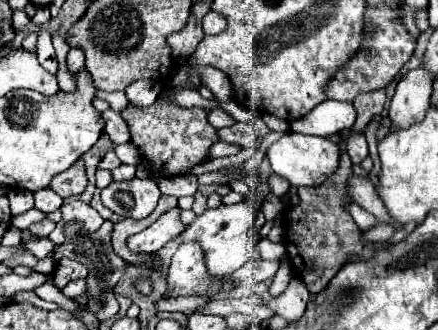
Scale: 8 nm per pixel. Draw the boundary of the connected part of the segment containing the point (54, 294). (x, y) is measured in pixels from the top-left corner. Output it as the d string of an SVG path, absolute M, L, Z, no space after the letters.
M50 278L50 282L46 282L46 286L38 286L36 294L38 294L42 300L48 300L48 302L56 302L56 304L60 304L60 306L62 306L64 310L68 310L68 312L74 312L74 310L78 308L76 302L72 302L70 298L66 298L66 296L62 294L62 290L54 284L52 278Z

